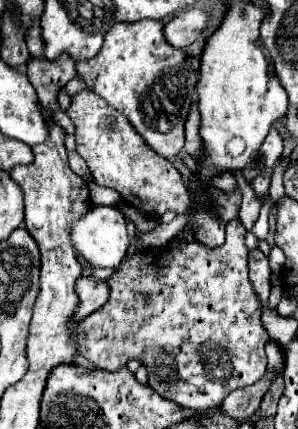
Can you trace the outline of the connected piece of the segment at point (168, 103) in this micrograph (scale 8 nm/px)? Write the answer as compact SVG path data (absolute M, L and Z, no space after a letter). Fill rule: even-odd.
M120 22L108 30L100 54L88 62L76 64L76 76L82 78L86 90L98 94L108 106L120 110L134 130L144 138L146 146L162 158L176 156L184 146L184 122L194 102L196 70L186 62L186 54L166 42L162 22ZM158 92L158 106L152 112L142 110L144 96Z

